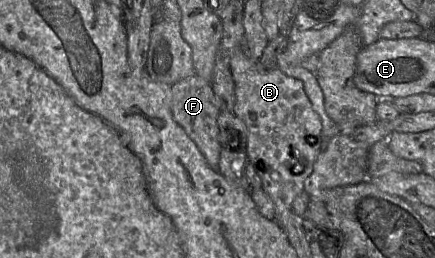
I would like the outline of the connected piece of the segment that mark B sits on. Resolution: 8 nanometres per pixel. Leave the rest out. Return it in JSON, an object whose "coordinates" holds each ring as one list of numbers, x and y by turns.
{"coordinates":[[243,45,232,54,229,60,229,67,235,85,235,105,233,113,237,117,243,120,247,129,246,151,247,151,248,161,253,165,254,170,258,174,262,183,262,189,268,194,268,196,274,203,275,214,276,214,275,220,277,220,282,227,282,223,284,223,285,220,287,220,289,213,292,212,292,204,295,198,299,194,304,192,305,180,311,175,314,163,317,160,317,157,320,153,321,141,322,141,321,120,318,114,313,110,312,105,305,93,303,83,300,80,285,75,278,67,272,69,264,68,259,60,255,61,247,56,246,52,244,51]]}

